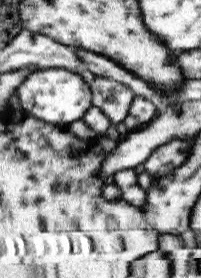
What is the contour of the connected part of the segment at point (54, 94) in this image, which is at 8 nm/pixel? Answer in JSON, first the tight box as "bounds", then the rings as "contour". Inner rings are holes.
{"bounds":[18,68,94,126],"contour":[[[64,68],[41,69],[31,73],[18,88],[19,102],[24,111],[37,120],[67,126],[82,120],[91,107],[94,106],[94,93],[88,82],[83,82],[79,73],[68,71]]]}

